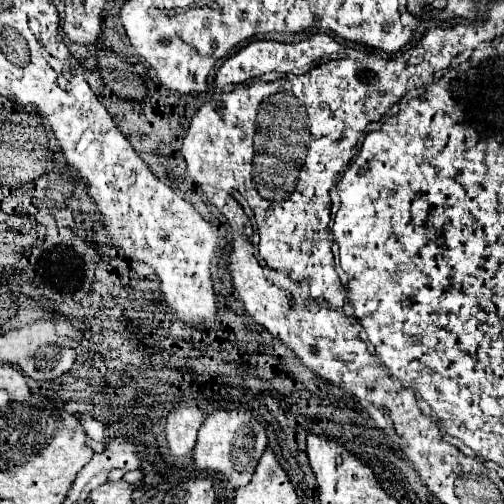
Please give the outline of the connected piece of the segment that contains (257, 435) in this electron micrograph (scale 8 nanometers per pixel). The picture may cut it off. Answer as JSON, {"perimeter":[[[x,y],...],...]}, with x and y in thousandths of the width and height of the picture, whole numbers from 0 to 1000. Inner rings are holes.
{"perimeter":[[[437,810],[409,825],[405,841],[393,853],[393,877],[385,885],[385,917],[397,933],[440,937],[460,968],[476,968],[496,956],[512,909],[532,889],[532,857],[496,813],[484,810]]]}

